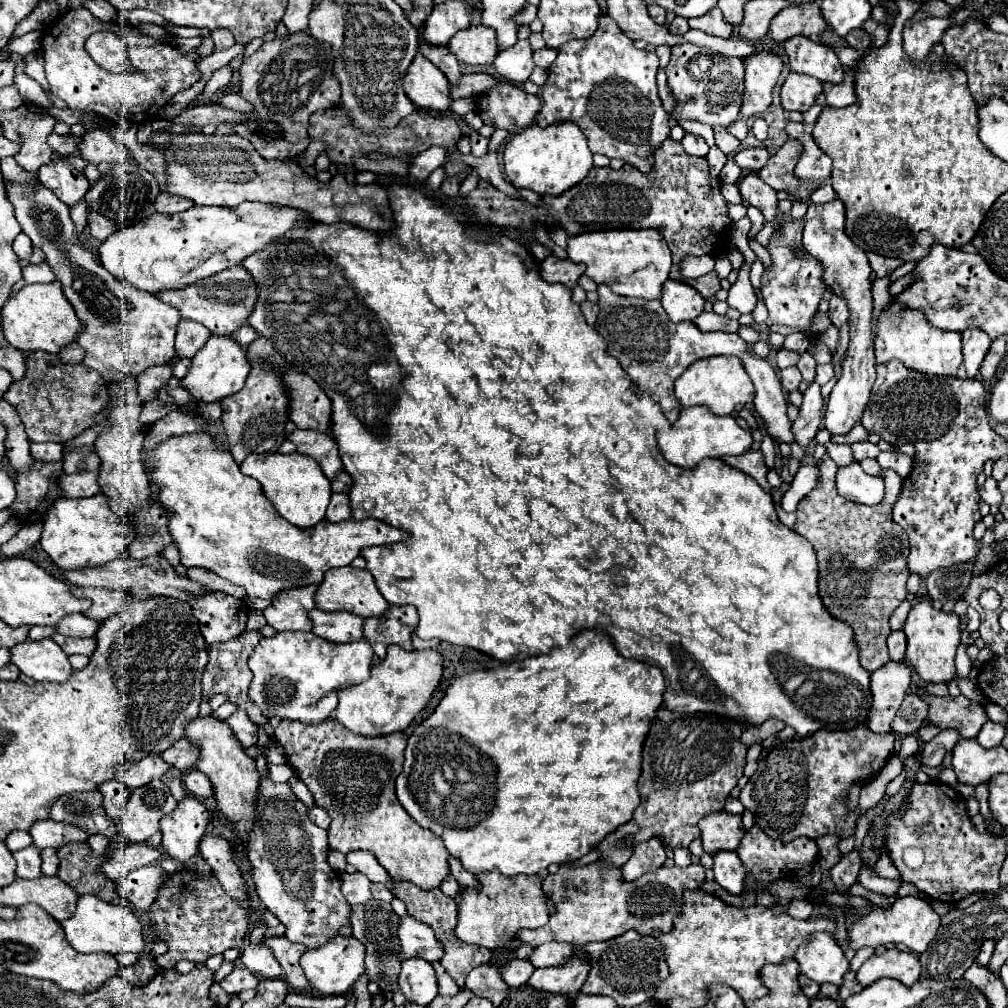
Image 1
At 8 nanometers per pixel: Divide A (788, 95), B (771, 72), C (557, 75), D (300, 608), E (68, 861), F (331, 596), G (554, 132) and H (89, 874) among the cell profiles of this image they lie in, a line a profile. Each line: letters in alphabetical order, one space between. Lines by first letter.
A
B
C
D
E H
F
G

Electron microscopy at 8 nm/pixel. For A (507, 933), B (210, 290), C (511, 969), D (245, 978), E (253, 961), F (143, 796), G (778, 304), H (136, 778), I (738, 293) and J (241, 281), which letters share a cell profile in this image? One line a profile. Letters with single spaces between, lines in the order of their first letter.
A
B J
C
D
E
F
G
H
I

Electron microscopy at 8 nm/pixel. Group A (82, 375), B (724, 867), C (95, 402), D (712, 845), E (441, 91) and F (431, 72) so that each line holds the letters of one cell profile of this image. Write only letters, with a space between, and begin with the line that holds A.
A C
B
D
E F

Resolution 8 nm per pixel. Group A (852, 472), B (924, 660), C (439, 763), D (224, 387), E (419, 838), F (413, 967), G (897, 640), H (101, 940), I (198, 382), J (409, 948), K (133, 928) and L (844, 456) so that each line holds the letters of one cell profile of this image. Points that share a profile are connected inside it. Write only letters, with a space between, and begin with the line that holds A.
A
B
C
D I
E
F
G
H K
J
L

